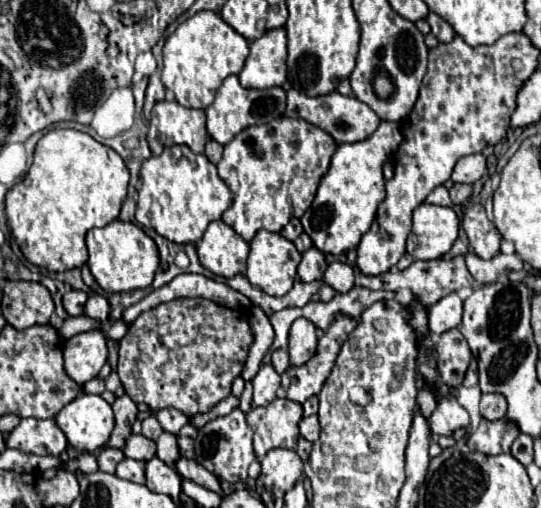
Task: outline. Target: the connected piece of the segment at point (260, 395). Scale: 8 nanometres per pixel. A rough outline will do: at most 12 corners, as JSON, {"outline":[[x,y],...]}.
{"outline":[[262,365],[254,385],[254,405],[276,399],[280,375]]}

